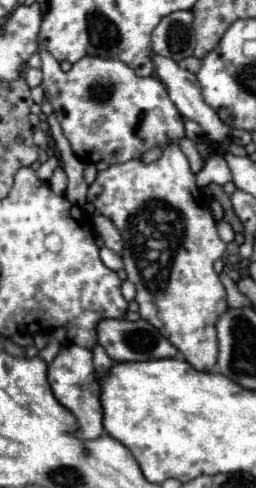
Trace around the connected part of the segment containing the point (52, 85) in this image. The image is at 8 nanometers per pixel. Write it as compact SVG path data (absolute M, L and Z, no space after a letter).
M39 49L41 61L43 61L43 89L53 105L55 117L69 139L73 153L79 155L83 163L99 163L107 161L109 165L125 163L131 159L139 159L145 151L165 145L169 139L179 141L185 137L183 117L179 109L175 109L175 103L169 99L165 85L157 77L139 77L133 69L123 65L117 59L101 59L101 57L83 57L81 61L73 63L69 71L63 71L59 63L47 53L45 49Z

